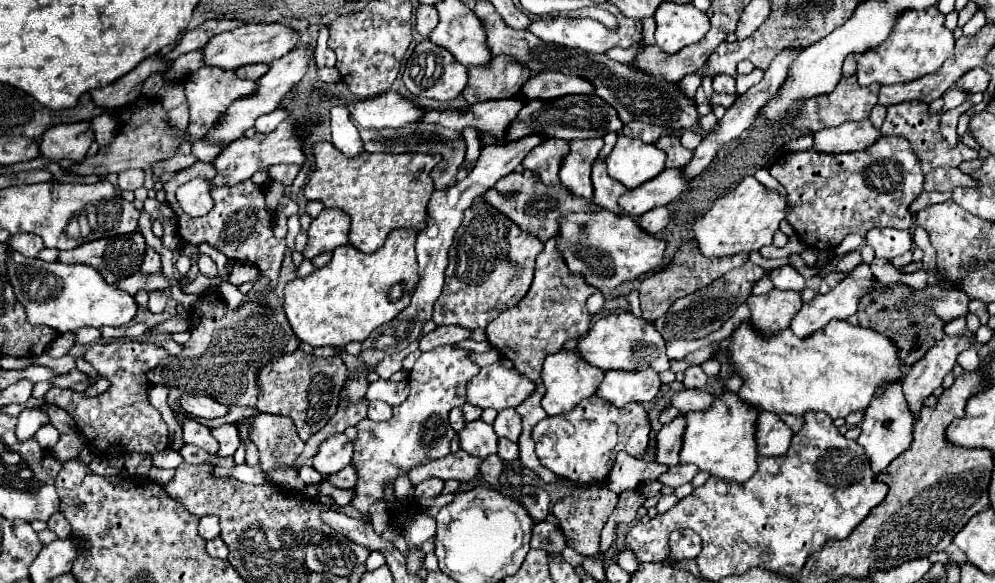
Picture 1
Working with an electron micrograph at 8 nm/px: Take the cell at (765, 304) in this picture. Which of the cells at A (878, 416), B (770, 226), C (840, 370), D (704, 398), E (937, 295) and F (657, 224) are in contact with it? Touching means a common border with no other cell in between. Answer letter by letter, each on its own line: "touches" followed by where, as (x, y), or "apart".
A: apart
B: apart
C: touches (765, 336)
D: apart
E: apart
F: apart

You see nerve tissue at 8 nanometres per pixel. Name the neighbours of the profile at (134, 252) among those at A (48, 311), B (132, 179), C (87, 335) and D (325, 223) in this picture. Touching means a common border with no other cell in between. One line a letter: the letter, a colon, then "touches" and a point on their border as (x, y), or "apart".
A: touches (90, 266)
B: apart
C: apart
D: apart

